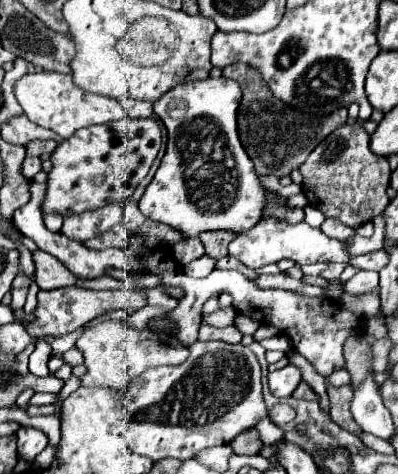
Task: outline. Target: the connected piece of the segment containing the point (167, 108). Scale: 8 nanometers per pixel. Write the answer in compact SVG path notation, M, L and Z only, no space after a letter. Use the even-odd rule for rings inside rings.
M208 77L176 85L176 89L170 89L164 93L164 97L154 101L154 113L168 129L168 145L152 183L146 187L140 199L140 211L146 217L158 223L166 223L188 237L198 237L204 231L244 233L264 217L268 191L260 183L250 157L244 153L236 131L236 111L240 97L242 91L236 81L224 77ZM196 119L202 119L202 125L196 125Z

